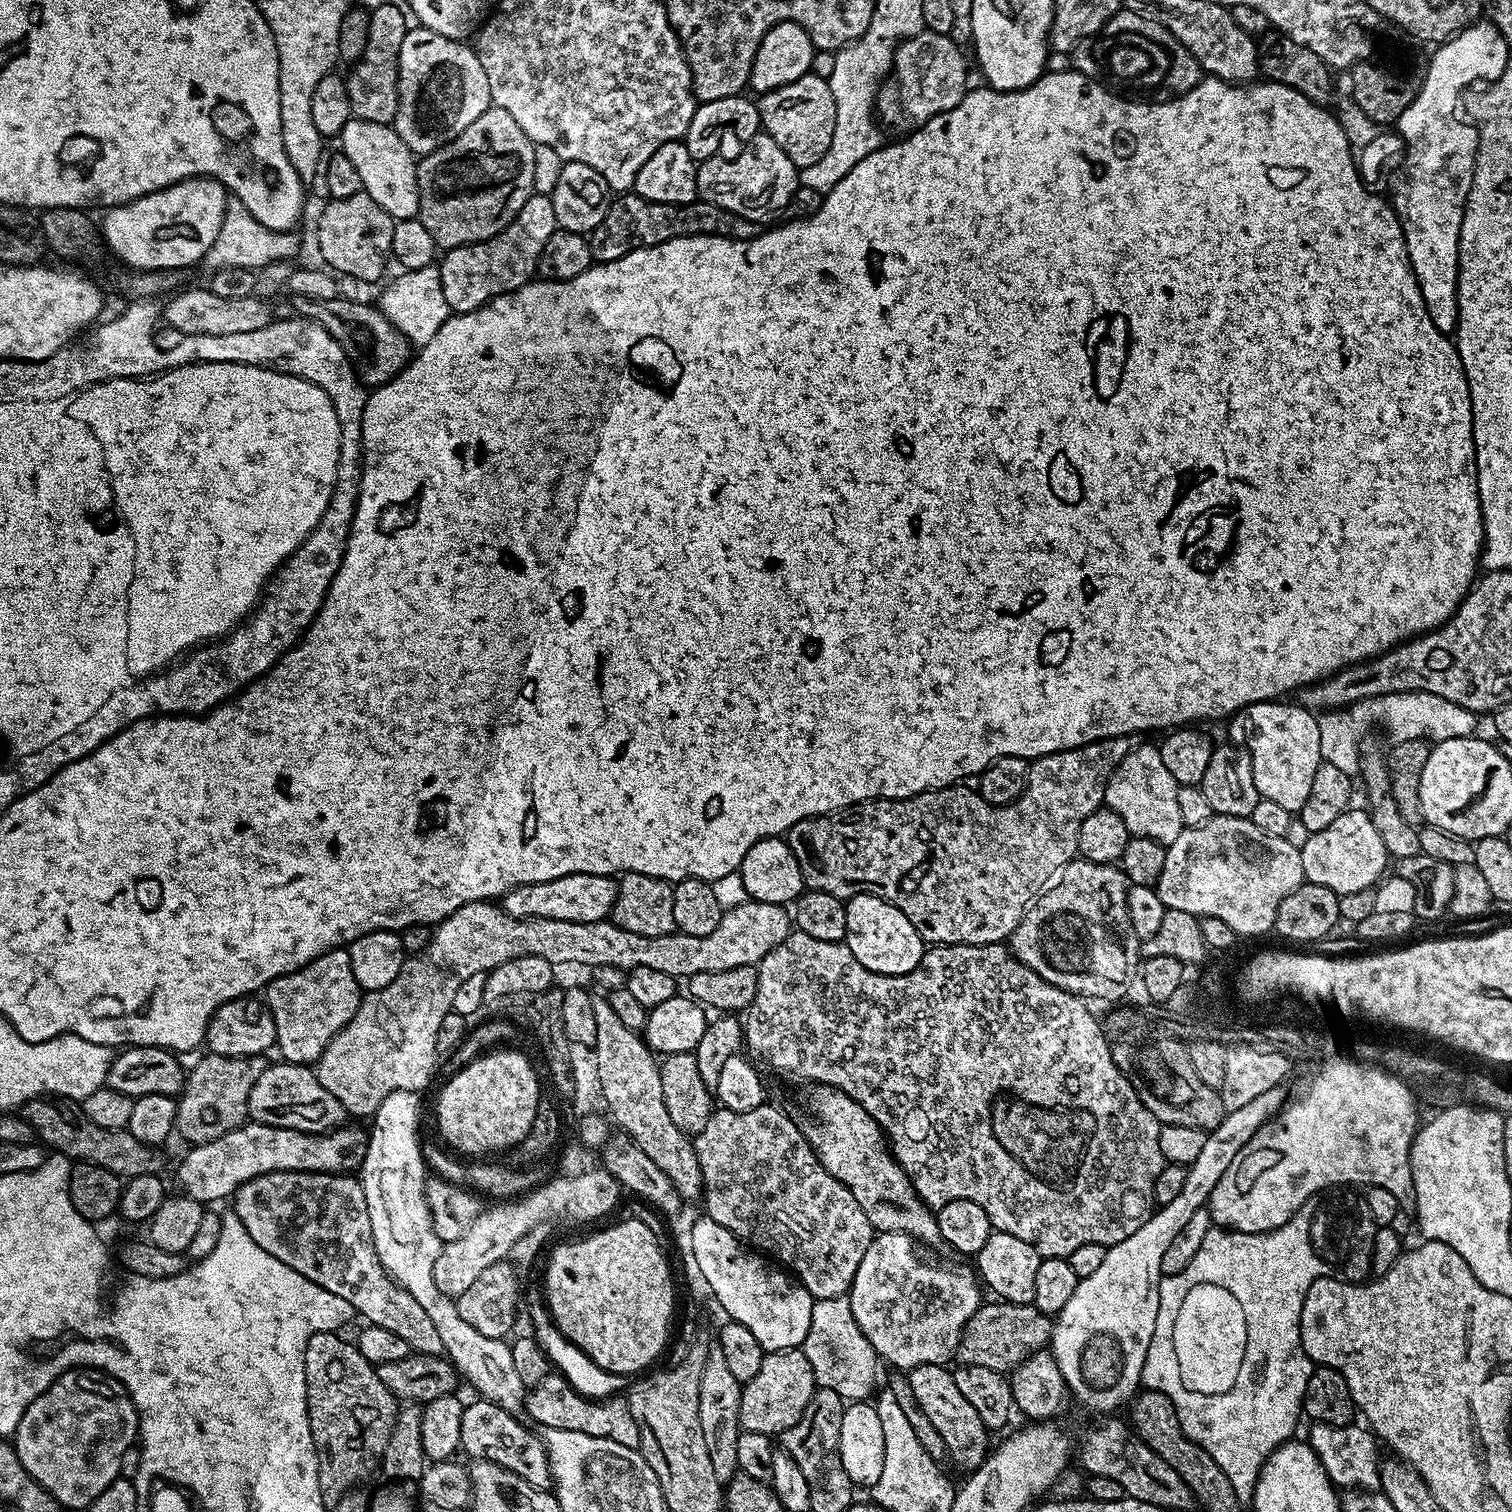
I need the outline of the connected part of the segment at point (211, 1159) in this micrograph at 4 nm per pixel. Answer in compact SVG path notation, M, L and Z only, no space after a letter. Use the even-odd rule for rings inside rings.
M255 1122L239 1124L233 1132L214 1138L214 1142L197 1144L189 1147L184 1161L176 1168L176 1180L180 1183L179 1191L185 1196L194 1198L199 1204L212 1206L215 1200L224 1200L239 1190L250 1178L258 1178L267 1172L326 1172L329 1174L348 1174L359 1169L368 1149L368 1132L360 1128L340 1126L327 1134L299 1132L278 1126L266 1126Z

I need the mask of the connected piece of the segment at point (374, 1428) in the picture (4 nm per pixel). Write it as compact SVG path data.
M335 1332L314 1334L306 1342L304 1355L308 1421L320 1463L318 1486L329 1510L335 1509L344 1493L355 1489L375 1464L377 1467L398 1411L396 1397L382 1386L373 1364L362 1358L351 1339L342 1337Z

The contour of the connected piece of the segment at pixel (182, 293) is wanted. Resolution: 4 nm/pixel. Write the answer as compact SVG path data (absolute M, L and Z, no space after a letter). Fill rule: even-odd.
M207 286L185 287L177 291L162 308L162 320L167 327L182 330L184 336L190 334L246 334L250 330L260 330L271 324L274 313L267 299L255 294L246 298L218 298Z

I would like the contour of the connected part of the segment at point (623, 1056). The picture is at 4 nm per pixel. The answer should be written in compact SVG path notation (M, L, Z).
M607 998L594 999L594 1018L598 1018L598 1038L594 1045L596 1080L600 1083L600 1092L604 1095L609 1110L612 1111L611 1119L614 1124L614 1119L616 1119L617 1126L621 1128L619 1131L628 1139L633 1140L642 1150L642 1154L647 1154L653 1160L654 1166L658 1166L658 1170L662 1170L662 1174L666 1174L666 1178L674 1182L681 1201L699 1201L704 1191L704 1179L702 1170L698 1166L696 1145L690 1139L689 1133L678 1130L678 1126L674 1126L674 1121L666 1110L666 1102L662 1099L662 1078L657 1057L644 1043L643 1035L630 1030L630 1026L625 1026L618 1018L618 1014L610 1010L610 1002Z

